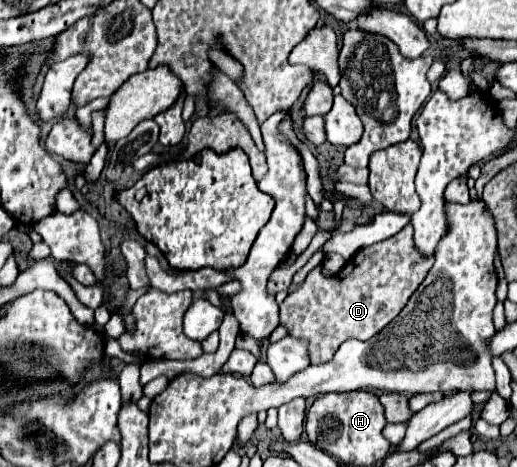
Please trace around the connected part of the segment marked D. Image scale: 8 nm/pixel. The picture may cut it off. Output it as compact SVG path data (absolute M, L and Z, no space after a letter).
M408 224L396 236L358 250L358 254L352 256L334 278L326 278L320 272L320 268L310 272L304 284L280 304L280 324L288 328L288 334L310 340L312 364L330 362L334 358L334 352L340 348L344 340L350 340L350 338L370 340L374 334L378 334L386 324L390 324L400 314L400 310L406 306L410 296L418 290L418 286L424 282L426 274L430 272L434 264L434 254L422 256L418 248L414 246L412 236L414 236L414 228Z

